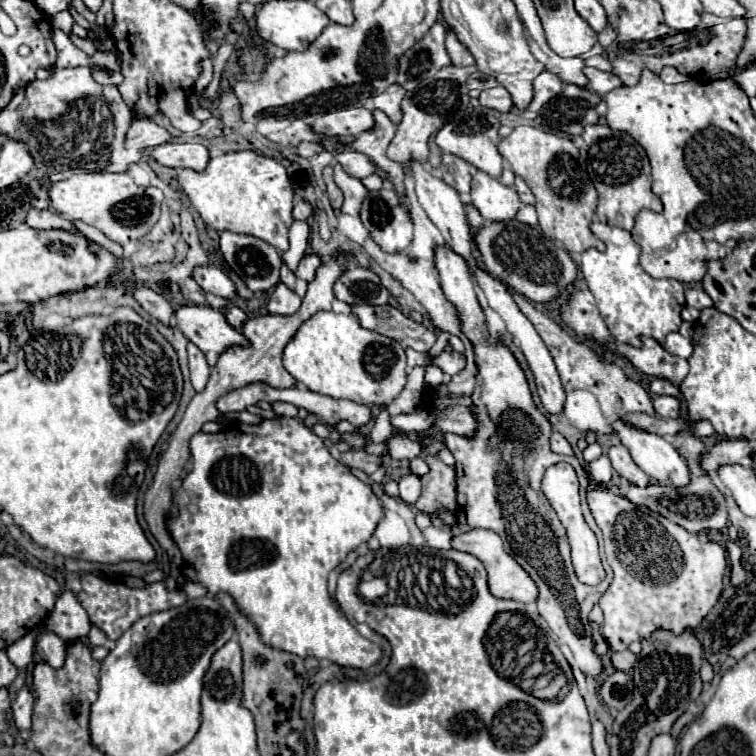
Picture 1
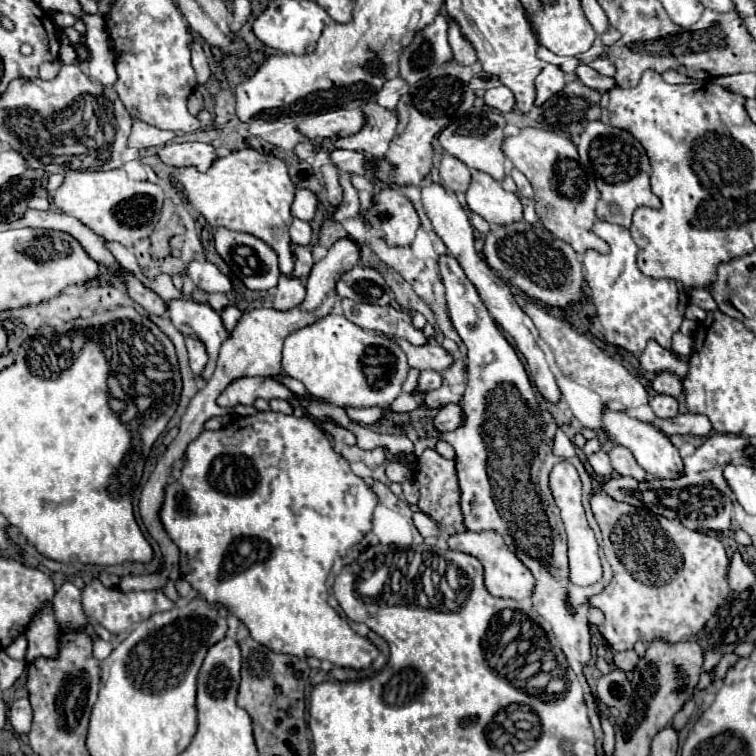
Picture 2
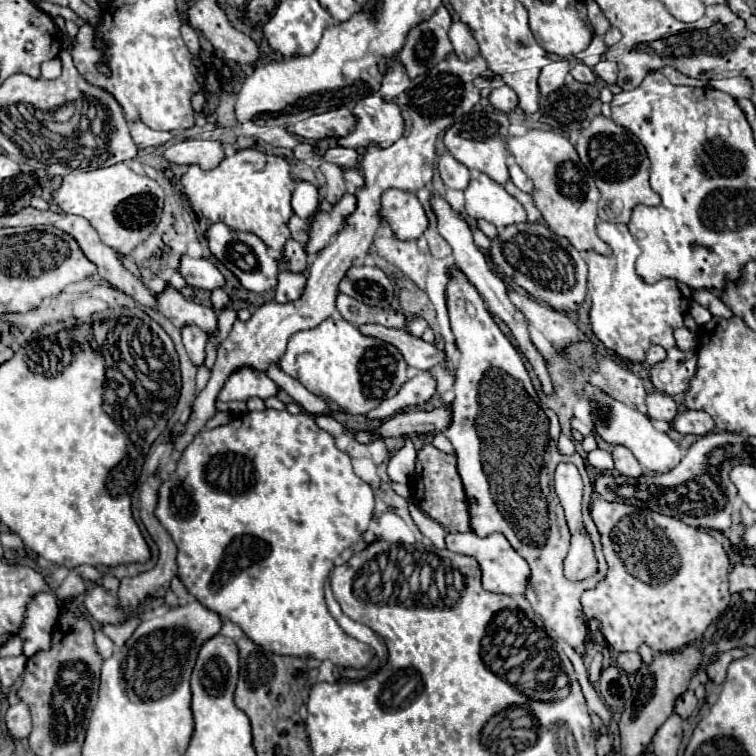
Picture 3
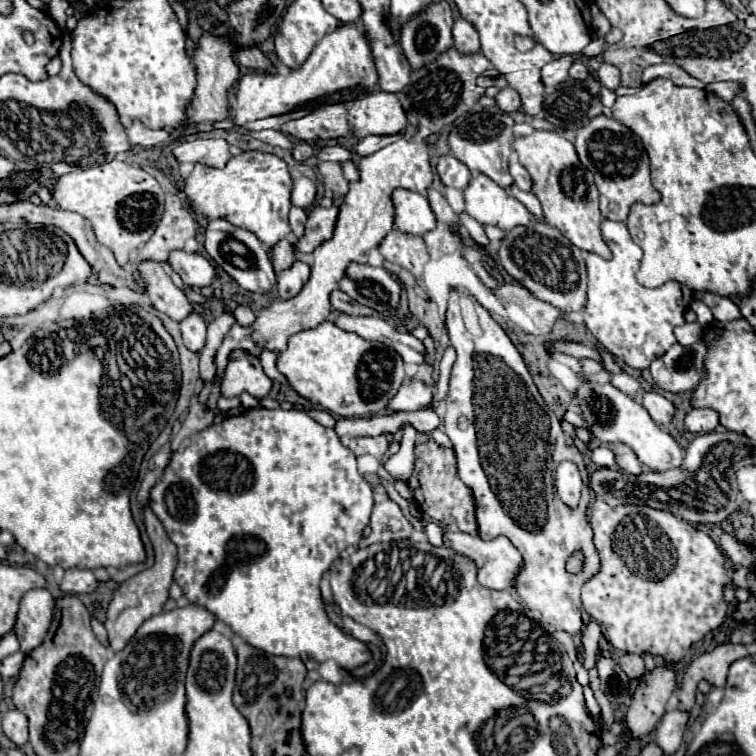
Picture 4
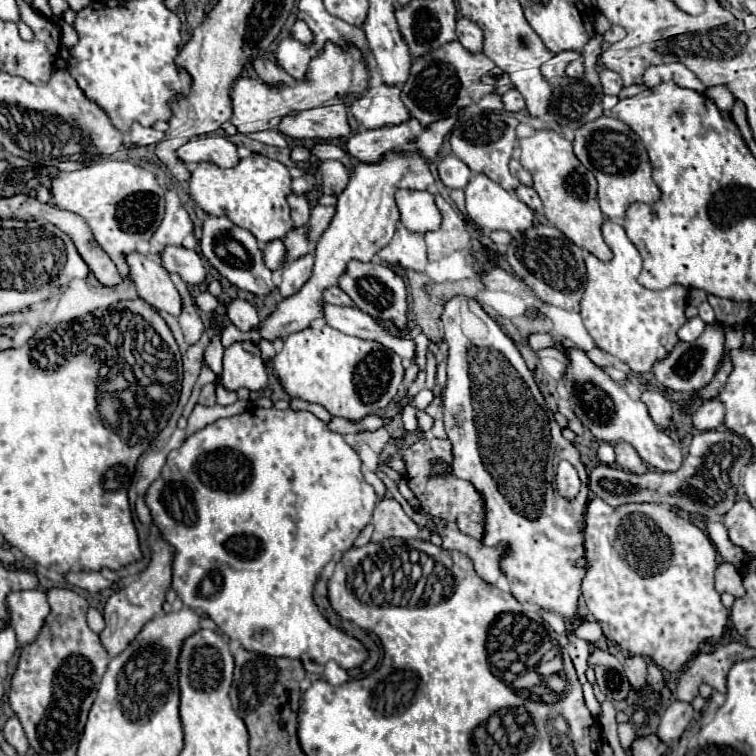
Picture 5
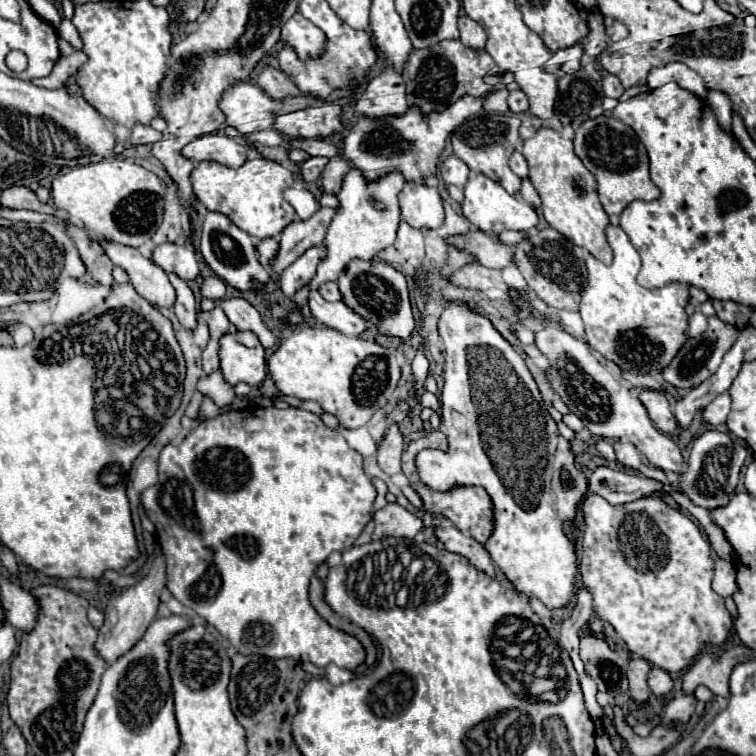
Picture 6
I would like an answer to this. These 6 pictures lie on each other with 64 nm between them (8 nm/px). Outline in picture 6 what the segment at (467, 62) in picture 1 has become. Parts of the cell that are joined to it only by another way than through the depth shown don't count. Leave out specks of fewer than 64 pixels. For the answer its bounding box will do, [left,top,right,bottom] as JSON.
[458,16,486,50]

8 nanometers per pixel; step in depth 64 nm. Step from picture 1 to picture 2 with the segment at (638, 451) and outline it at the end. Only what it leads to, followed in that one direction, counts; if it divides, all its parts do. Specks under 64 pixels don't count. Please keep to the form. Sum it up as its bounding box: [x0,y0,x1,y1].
[604,408,684,480]

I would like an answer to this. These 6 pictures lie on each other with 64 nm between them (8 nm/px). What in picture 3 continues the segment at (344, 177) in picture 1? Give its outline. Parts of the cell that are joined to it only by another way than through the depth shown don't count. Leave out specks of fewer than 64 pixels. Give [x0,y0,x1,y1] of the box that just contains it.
[306,192,356,252]

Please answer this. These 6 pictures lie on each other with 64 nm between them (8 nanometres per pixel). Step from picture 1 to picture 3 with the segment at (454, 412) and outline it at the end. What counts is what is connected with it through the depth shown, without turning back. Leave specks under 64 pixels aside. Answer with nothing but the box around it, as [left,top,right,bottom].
[378,406,452,436]

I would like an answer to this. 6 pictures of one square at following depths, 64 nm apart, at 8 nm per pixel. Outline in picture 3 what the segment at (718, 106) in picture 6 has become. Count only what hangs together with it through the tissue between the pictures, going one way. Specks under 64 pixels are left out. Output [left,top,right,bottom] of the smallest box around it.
[710,76,752,98]

